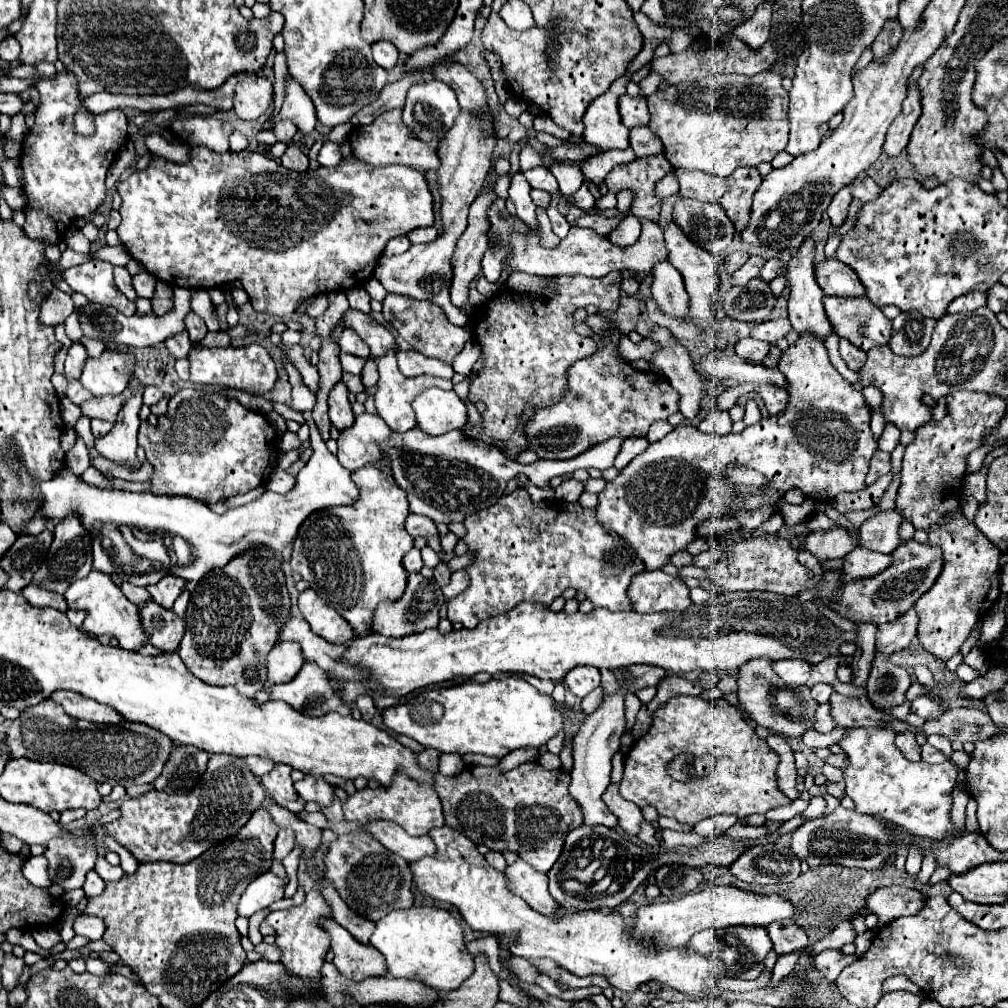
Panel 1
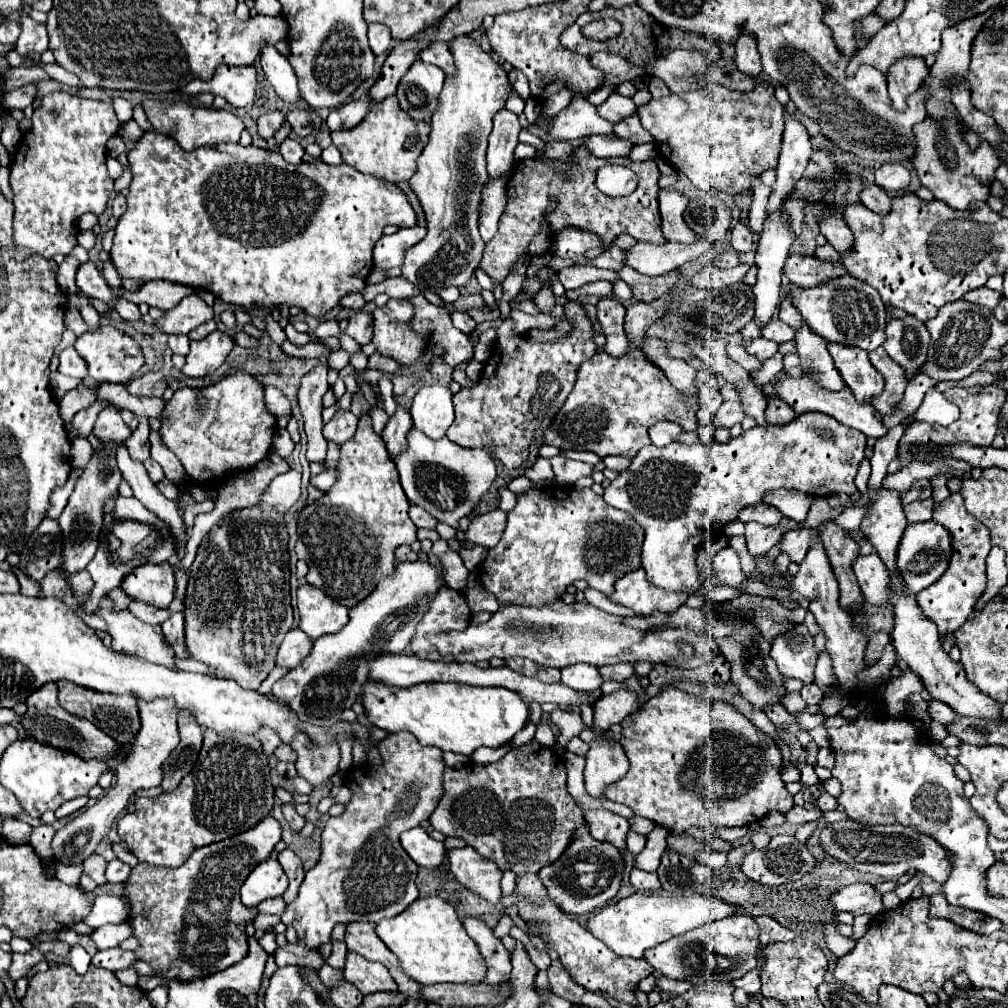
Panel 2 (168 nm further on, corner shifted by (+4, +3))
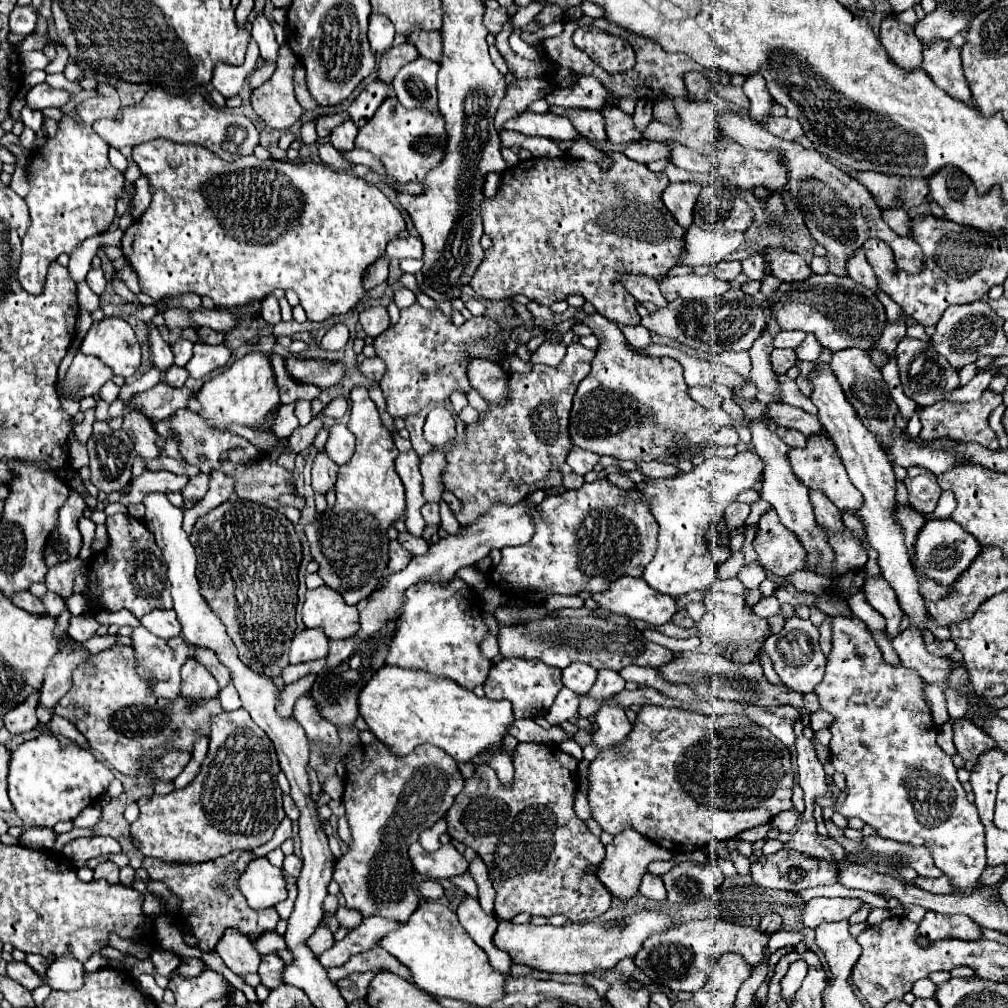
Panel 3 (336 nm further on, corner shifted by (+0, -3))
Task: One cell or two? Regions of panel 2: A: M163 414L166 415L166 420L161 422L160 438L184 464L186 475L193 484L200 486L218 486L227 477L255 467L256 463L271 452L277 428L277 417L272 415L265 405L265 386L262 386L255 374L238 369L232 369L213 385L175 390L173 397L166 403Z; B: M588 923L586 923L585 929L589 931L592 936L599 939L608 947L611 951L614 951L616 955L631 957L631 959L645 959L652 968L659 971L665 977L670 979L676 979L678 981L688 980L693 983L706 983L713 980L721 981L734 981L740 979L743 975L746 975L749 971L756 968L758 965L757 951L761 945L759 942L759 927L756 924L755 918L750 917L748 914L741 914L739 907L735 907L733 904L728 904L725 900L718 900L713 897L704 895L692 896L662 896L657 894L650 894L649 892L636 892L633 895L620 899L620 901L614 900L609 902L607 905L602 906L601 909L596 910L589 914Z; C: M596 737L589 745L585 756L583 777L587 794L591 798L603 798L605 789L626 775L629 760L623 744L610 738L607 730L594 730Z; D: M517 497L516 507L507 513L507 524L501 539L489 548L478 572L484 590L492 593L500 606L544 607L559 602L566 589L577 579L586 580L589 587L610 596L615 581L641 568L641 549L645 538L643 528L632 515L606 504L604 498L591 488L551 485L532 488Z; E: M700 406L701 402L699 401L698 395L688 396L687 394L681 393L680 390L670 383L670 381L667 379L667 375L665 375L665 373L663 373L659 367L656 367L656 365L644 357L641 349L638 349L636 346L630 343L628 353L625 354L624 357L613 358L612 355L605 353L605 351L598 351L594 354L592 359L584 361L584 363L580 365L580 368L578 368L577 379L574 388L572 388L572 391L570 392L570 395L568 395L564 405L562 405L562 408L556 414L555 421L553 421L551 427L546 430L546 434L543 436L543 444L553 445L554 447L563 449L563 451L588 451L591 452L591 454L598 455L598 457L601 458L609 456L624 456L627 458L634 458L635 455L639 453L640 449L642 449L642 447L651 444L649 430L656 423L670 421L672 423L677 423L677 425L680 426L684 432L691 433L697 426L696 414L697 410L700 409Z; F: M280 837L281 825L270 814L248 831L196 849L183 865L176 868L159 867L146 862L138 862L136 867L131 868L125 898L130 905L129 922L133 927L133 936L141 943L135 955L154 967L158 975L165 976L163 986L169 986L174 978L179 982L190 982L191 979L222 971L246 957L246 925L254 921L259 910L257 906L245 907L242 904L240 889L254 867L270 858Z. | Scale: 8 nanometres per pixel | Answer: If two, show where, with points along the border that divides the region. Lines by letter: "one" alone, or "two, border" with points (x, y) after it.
A: one
B: two, border (739, 913), (709, 920), (659, 942), (651, 946), (643, 954), (643, 958)
C: one
D: one
E: one
F: one

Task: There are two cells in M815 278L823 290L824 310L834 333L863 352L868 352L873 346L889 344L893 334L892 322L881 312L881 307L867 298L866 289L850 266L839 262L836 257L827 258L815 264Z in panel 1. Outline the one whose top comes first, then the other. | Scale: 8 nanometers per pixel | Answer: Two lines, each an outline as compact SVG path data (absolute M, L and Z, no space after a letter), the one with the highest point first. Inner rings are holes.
M836 257L827 258L820 263L815 264L815 278L818 285L823 290L823 294L827 296L839 297L864 297L866 296L866 289L864 289L862 282L857 278L854 270L850 266L839 262Z
M824 295L823 305L834 333L841 338L846 338L856 348L868 352L873 346L889 344L893 334L892 322L881 312L881 307L875 306L867 296L839 297Z

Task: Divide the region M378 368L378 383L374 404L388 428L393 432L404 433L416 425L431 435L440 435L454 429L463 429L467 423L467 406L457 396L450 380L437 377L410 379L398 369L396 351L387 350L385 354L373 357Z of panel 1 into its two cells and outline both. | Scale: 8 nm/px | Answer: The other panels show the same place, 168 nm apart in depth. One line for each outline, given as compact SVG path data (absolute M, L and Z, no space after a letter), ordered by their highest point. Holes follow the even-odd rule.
M393 349L387 350L385 354L373 357L373 359L376 363L376 368L378 368L378 374L380 374L376 384L376 394L373 396L374 404L377 414L382 417L388 428L393 432L404 433L417 425L415 412L411 405L417 394L422 393L422 390L430 386L439 386L443 389L451 390L455 386L450 380L432 376L410 379L398 369L396 351Z
M430 386L412 402L417 425L431 435L463 429L467 423L467 406L453 389Z

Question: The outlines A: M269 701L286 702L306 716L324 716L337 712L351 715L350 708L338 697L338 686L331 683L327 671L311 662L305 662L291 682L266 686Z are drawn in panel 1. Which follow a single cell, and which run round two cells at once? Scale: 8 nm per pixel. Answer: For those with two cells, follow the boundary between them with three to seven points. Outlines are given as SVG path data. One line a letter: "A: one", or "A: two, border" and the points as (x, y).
A: one

